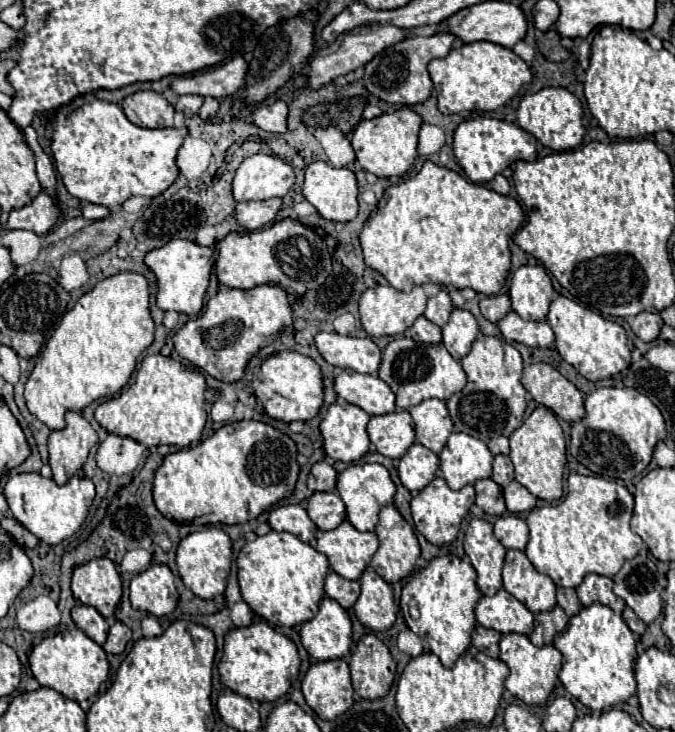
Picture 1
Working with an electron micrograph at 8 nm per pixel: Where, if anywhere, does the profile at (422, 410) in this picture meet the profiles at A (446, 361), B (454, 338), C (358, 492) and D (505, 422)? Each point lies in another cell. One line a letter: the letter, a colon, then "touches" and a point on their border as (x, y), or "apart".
A: touches (427, 398)
B: apart
C: apart
D: touches (450, 416)

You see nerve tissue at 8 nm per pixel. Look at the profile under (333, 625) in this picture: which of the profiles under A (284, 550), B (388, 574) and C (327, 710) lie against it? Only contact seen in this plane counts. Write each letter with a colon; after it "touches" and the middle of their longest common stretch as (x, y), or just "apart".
A: touches (315, 614)
B: apart
C: touches (327, 660)

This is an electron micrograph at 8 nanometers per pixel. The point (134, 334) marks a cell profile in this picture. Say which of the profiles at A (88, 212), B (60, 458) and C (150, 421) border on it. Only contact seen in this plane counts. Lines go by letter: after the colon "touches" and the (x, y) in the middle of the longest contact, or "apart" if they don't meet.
A: apart
B: touches (65, 420)
C: touches (126, 385)

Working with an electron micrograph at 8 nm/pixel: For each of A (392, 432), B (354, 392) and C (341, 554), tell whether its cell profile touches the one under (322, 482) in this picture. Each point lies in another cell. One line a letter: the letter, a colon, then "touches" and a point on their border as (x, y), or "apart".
A: apart
B: apart
C: apart

